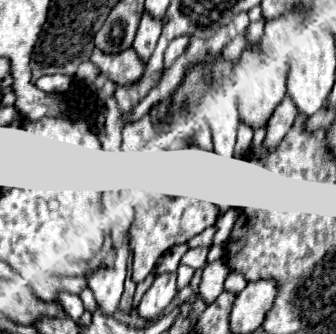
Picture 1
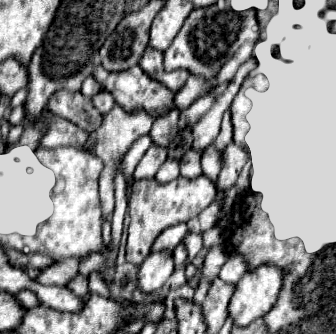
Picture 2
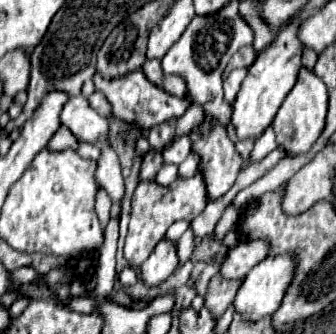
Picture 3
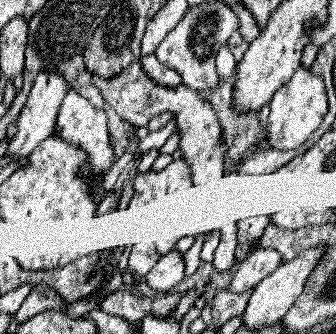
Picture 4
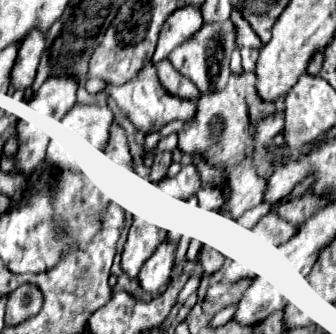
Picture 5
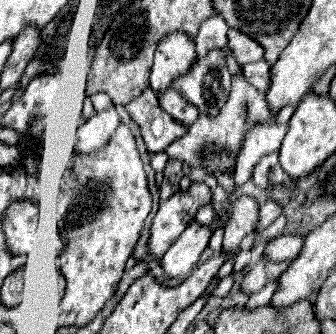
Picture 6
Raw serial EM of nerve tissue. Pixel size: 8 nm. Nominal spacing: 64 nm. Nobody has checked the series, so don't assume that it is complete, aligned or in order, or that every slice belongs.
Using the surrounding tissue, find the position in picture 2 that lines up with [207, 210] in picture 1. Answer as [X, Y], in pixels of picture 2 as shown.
[201, 190]

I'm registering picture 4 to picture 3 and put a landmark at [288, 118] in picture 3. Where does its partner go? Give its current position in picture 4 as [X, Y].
[285, 106]

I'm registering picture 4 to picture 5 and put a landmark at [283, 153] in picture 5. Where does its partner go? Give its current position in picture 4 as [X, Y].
[265, 158]

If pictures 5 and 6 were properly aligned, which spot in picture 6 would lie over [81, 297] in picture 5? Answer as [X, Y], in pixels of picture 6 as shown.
[99, 284]

